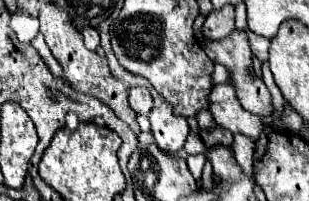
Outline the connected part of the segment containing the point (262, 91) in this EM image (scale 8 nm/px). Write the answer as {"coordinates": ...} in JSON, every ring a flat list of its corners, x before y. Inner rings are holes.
{"coordinates":[[234,31,228,39,204,41,204,51,214,63,230,67,232,83,236,85,242,107,254,115,272,113,272,95,261,78,254,78,252,51,246,31]]}

